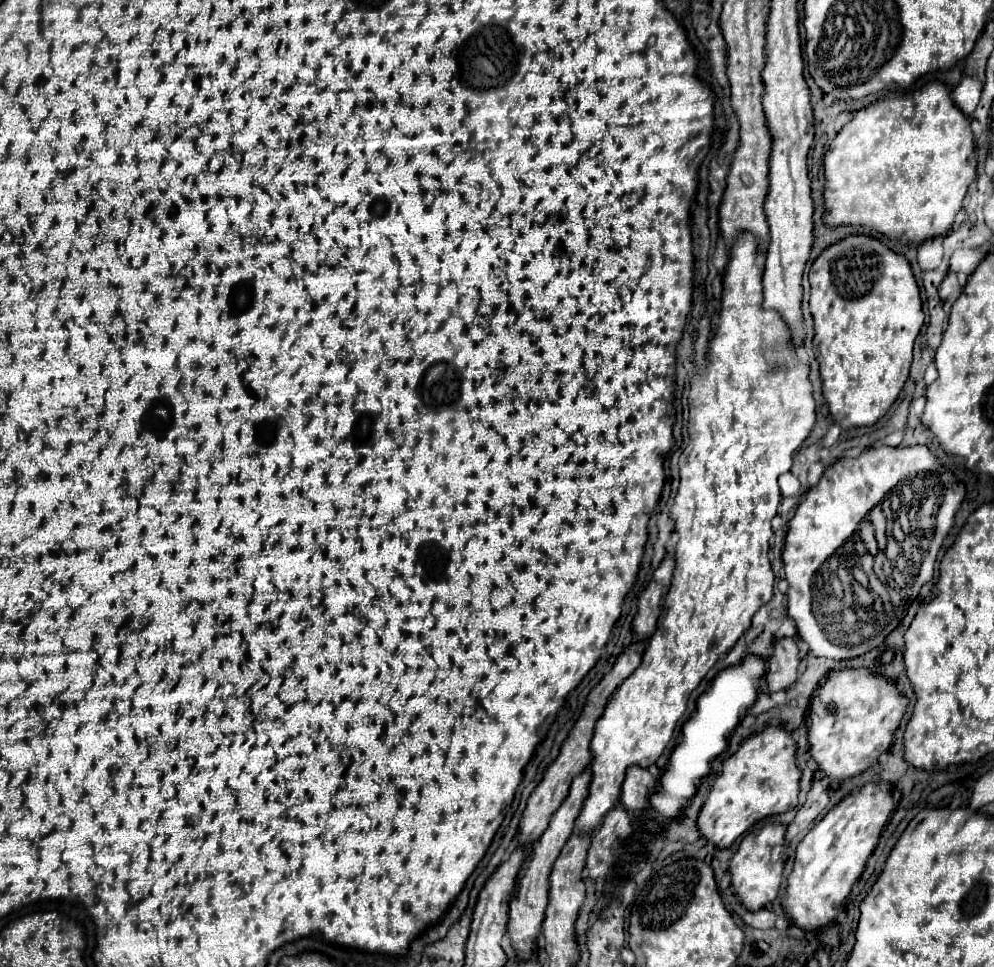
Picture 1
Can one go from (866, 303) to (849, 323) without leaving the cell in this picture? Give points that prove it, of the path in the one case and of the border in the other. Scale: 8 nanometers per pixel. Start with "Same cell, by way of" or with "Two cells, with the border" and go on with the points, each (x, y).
Same cell, by way of (860, 315)

